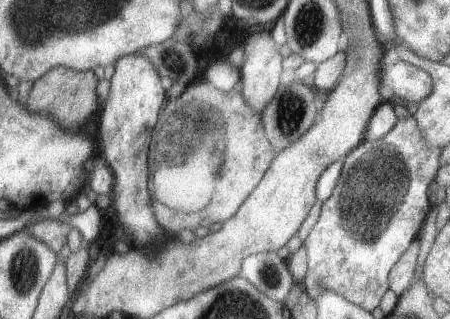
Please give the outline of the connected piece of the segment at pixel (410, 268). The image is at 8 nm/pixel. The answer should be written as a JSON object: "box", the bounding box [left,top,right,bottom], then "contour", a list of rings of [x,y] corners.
{"box":[389,237,420,296],"contour":[[[416,237],[412,244],[400,256],[400,260],[394,264],[389,274],[389,288],[398,296],[402,296],[414,282],[416,272],[416,258],[420,250],[420,241]]]}

